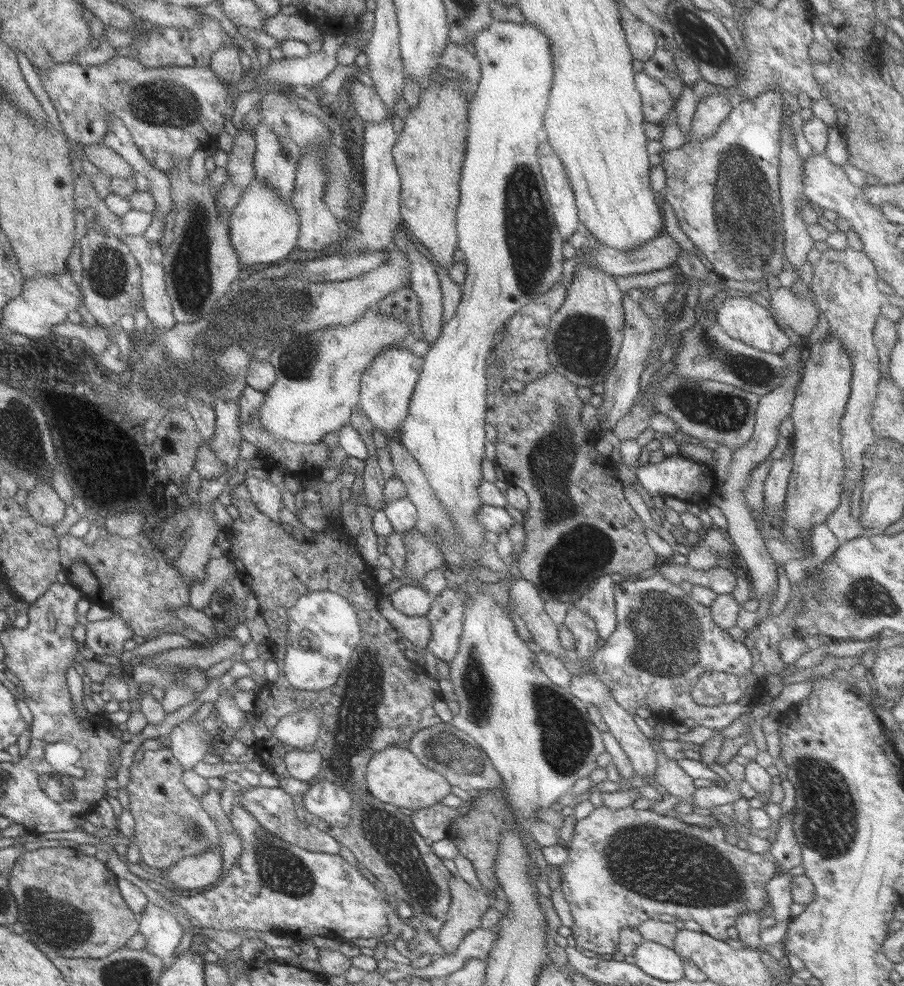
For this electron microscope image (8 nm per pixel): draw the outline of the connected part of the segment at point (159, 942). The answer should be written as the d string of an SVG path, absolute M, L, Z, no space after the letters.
M151 903L140 914L138 930L145 938L145 952L166 961L181 938L182 928L167 910Z

